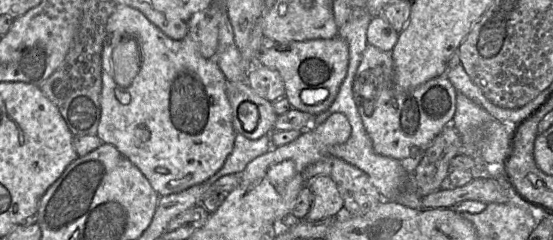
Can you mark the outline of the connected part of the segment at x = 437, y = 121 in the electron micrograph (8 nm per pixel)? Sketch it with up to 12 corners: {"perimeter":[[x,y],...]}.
{"perimeter":[[367,44],[353,82],[382,68],[374,112],[358,111],[374,151],[409,175],[444,127],[447,72],[396,88],[391,52]]}

